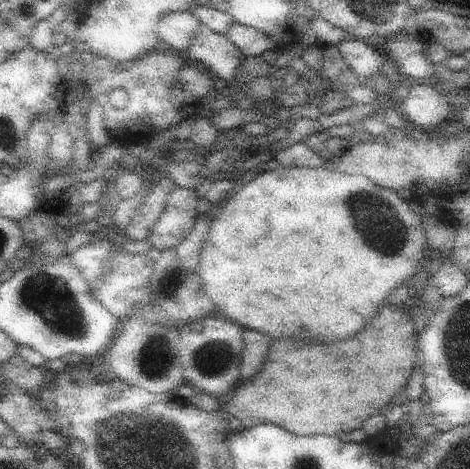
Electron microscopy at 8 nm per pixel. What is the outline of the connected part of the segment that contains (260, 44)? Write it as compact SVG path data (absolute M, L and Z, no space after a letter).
M234 22L225 34L246 57L261 56L264 51L275 49L275 41L272 37L246 24Z

